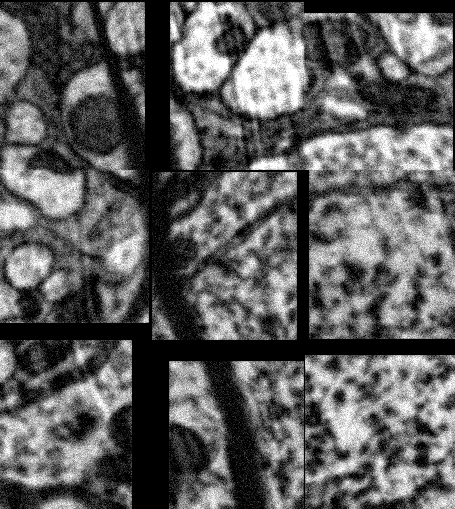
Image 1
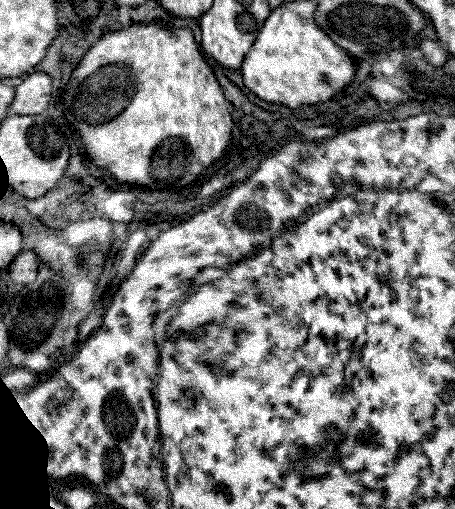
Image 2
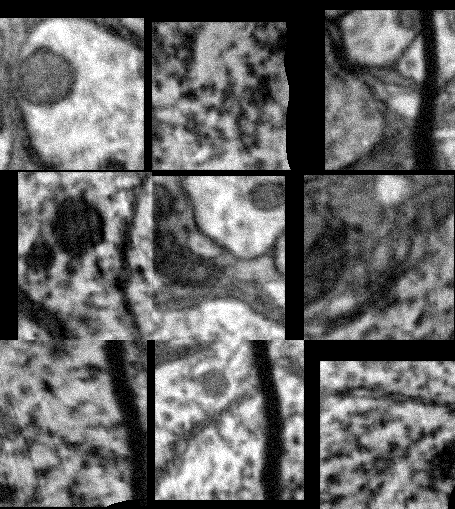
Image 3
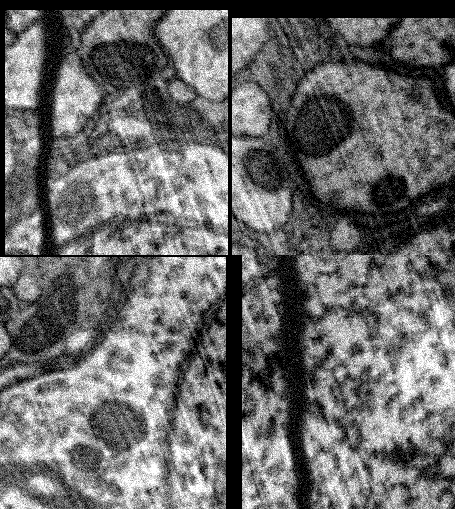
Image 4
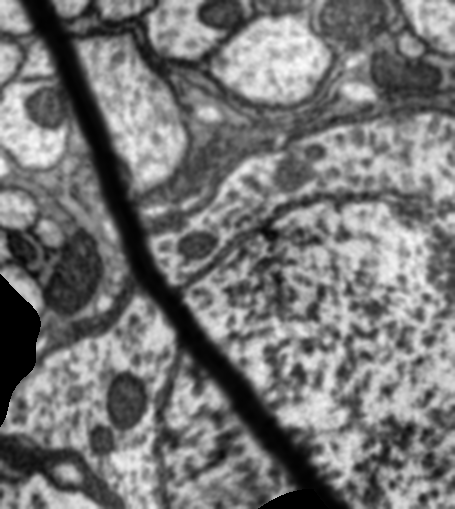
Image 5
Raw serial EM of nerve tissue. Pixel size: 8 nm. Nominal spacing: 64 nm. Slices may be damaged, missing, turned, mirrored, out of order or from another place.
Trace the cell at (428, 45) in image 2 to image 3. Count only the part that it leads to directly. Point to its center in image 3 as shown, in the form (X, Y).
(204, 248)

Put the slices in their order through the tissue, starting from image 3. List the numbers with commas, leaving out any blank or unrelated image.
3, 4, 5, 1, 2

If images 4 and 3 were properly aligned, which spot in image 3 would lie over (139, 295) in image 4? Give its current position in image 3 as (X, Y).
(412, 276)

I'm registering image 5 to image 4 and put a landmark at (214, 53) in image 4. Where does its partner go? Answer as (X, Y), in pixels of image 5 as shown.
(449, 5)

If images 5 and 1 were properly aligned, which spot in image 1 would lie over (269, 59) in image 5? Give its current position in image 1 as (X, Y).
(267, 72)

